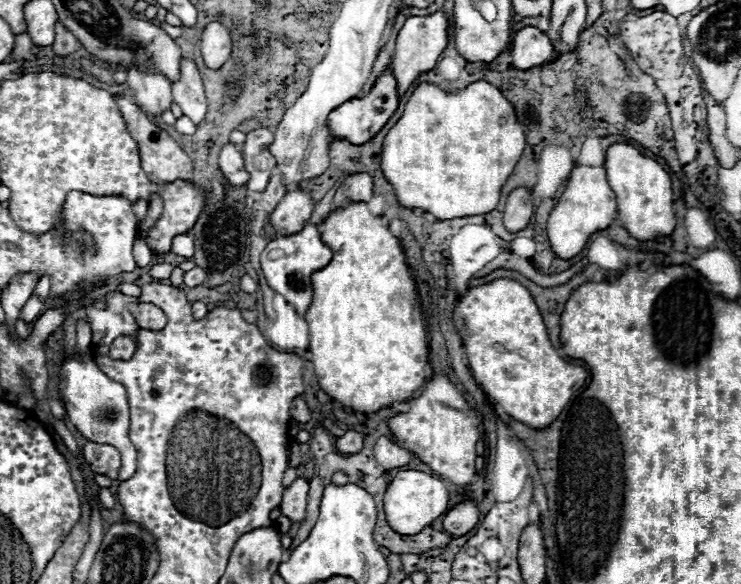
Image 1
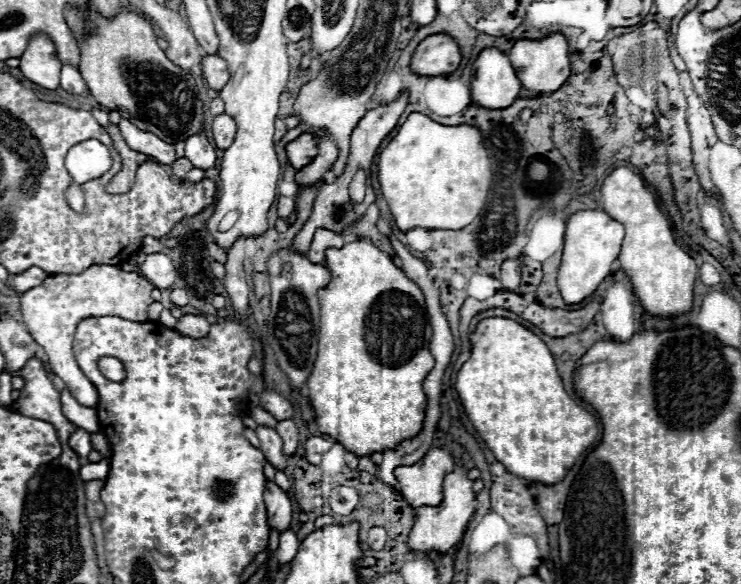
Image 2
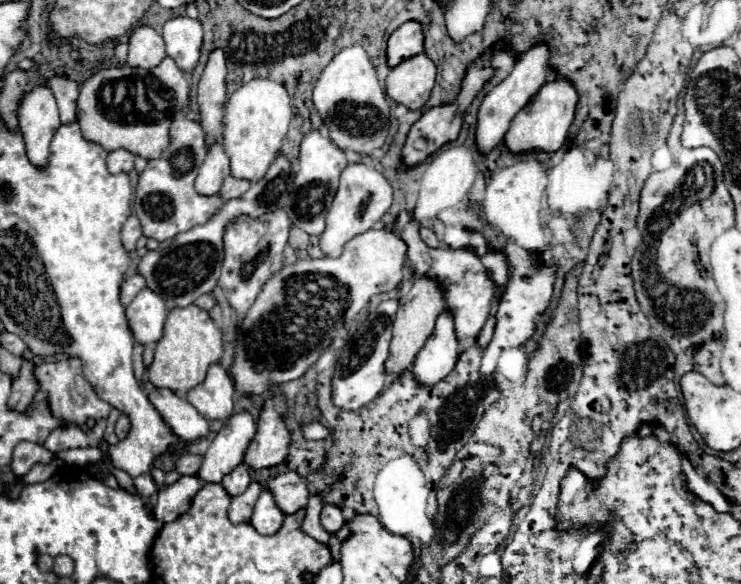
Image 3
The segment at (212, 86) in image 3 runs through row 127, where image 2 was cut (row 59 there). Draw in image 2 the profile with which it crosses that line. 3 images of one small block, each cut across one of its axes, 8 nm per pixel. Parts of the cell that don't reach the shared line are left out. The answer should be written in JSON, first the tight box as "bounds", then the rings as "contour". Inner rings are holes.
{"bounds":[202,54,230,90],"contour":[[[208,54],[202,58],[202,72],[212,90],[220,90],[230,78],[226,70],[226,62],[216,54]]]}

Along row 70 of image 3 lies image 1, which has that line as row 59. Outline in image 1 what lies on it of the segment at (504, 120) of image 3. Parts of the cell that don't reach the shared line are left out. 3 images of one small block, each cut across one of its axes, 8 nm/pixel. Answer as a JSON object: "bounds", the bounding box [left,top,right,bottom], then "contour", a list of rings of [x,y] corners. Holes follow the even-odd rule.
{"bounds":[510,28,554,70],"contour":[[[522,28],[514,34],[510,54],[512,54],[512,68],[516,70],[530,70],[542,66],[552,56],[554,48],[548,36],[538,28]]]}

